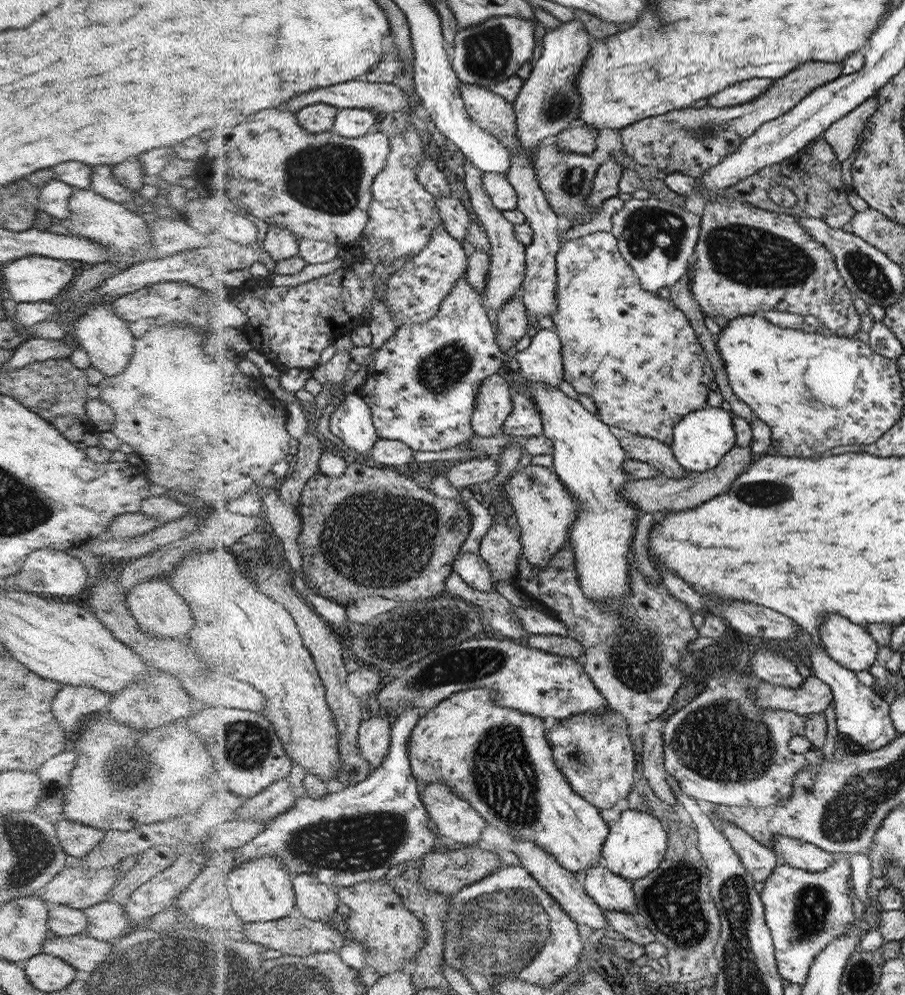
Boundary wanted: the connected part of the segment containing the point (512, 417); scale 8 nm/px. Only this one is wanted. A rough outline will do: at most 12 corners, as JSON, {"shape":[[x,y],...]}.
{"shape":[[519,392],[500,434],[525,438],[542,435],[533,400]]}

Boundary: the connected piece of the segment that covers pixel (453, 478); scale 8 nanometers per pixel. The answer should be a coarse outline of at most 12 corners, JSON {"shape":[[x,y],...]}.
{"shape":[[472,459],[447,466],[449,481],[459,489],[489,482],[499,462]]}

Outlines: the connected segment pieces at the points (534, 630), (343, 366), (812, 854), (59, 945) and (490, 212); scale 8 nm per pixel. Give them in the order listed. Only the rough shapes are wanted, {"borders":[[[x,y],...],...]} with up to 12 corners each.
{"borders":[[[514,606],[521,628],[530,635],[568,638],[556,618],[528,606]],[[349,336],[333,340],[338,354],[314,368],[322,385],[343,383],[349,374]],[[774,836],[780,863],[814,872],[831,867],[832,853],[789,836]],[[87,932],[49,935],[43,953],[87,976],[112,945]],[[467,159],[470,206],[490,242],[483,304],[496,312],[523,284],[524,244]]]}

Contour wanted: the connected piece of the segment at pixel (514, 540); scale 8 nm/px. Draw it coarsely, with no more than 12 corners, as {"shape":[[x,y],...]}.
{"shape":[[496,513],[479,554],[493,576],[512,582],[523,552],[516,522]]}

